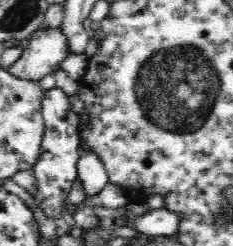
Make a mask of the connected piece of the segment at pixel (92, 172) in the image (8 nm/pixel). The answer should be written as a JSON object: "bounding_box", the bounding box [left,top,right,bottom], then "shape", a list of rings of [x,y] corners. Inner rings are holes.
{"bounding_box":[78,148,109,199],"shape":[[[81,148],[81,157],[78,160],[78,178],[85,189],[86,199],[99,196],[101,190],[109,183],[107,171],[99,157],[91,151]]]}

